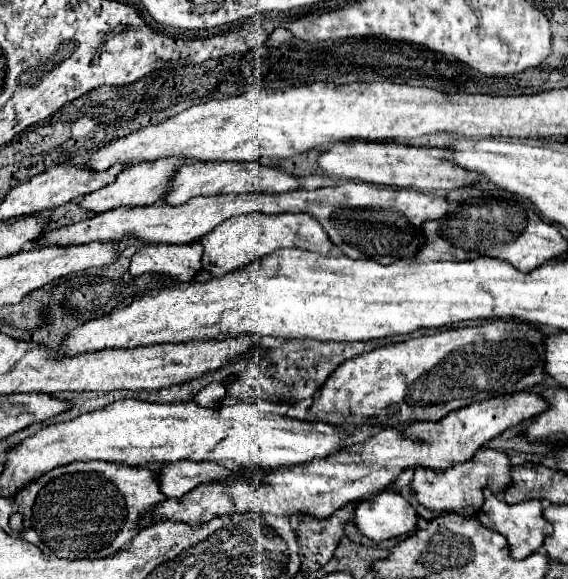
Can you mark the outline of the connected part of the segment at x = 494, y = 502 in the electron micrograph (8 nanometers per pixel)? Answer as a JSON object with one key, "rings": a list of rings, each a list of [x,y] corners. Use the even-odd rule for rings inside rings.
{"rings":[[[484,489],[484,505],[478,511],[478,519],[486,527],[502,533],[508,539],[512,557],[516,557],[516,559],[524,559],[526,555],[532,555],[536,549],[540,549],[544,545],[544,539],[552,533],[552,523],[548,523],[548,519],[544,517],[540,499],[508,505],[506,501],[498,499],[490,489]]]}

